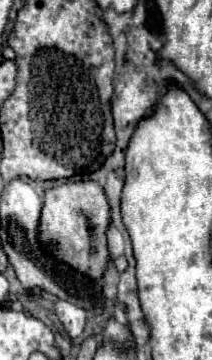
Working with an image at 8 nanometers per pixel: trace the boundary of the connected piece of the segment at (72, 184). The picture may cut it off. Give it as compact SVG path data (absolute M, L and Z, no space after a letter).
M65 180L63 184L45 192L45 204L41 210L41 226L37 236L43 248L47 248L57 260L69 264L77 272L97 280L107 270L107 238L109 202L103 188L93 180Z

